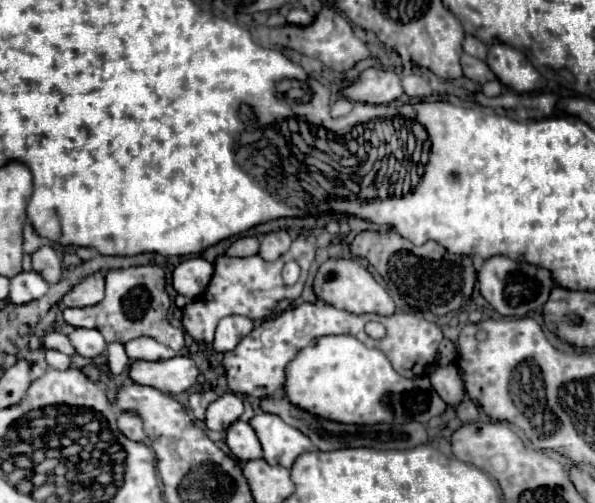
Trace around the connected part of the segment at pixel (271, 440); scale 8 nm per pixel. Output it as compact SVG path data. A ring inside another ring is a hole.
M261 412L253 416L249 424L263 446L263 460L271 466L279 464L283 468L291 468L299 454L315 448L303 432L285 424L275 414Z

